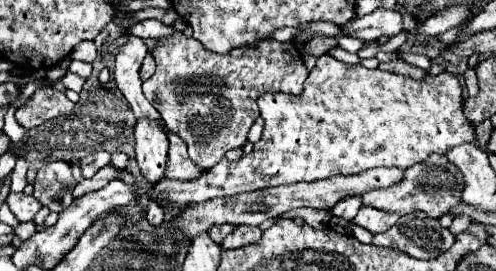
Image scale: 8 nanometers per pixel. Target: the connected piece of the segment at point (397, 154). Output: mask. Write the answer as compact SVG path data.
M327 53L317 59L315 69L305 81L305 93L293 97L287 93L265 93L259 97L259 111L265 121L261 139L253 145L253 151L239 161L221 159L209 173L195 181L163 179L157 189L149 191L149 199L183 203L201 203L217 197L233 197L247 191L259 191L285 183L317 181L333 175L355 175L373 167L401 167L409 169L413 163L425 161L431 153L445 155L451 147L475 141L471 123L461 111L461 83L455 75L443 71L433 77L411 79L409 75L395 75L381 69L365 69L363 65L341 63Z

